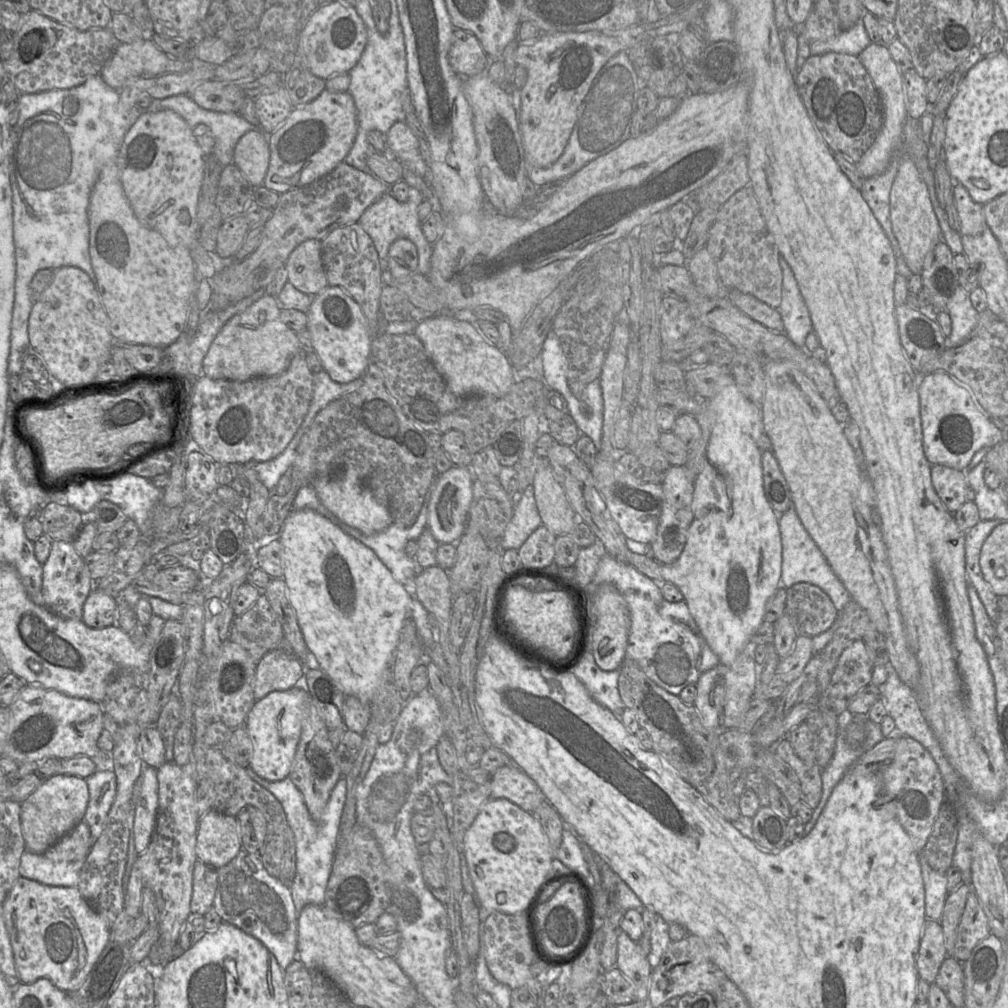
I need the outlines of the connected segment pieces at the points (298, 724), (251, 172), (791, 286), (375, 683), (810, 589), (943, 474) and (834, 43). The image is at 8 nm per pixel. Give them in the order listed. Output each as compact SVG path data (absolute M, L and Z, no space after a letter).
M301 682L291 689L269 693L264 698L255 701L249 710L244 723L252 742L249 767L261 778L274 782L289 777L300 739L307 697L308 691Z
M262 130L248 131L238 140L233 163L254 189L263 185L269 162L269 138Z
M781 255L779 264L782 270L782 301L777 310L784 323L784 333L796 346L805 348L806 337L813 331L810 313L794 273Z
M311 509L292 510L284 521L282 530L277 536L283 549L283 579L288 590L290 603L295 611L298 625L302 632L304 641L311 653L312 662L325 673L327 673L339 686L346 696L355 696L360 701L371 704L374 697L384 682L384 676L393 667L394 654L400 638L404 623L409 618L409 612L414 595L409 587L397 582L387 567L381 562L377 555L369 547L365 546L355 538L343 532L337 525L326 517Z
M806 582L786 589L786 607L798 635L813 638L826 631L836 620L838 611L829 596L819 587Z
M940 464L932 465L931 480L935 492L951 514L966 502L965 495L969 486L965 471Z
M862 18L849 30L839 32L826 41L816 41L810 45L811 55L822 55L828 52L858 56L871 40L866 32Z

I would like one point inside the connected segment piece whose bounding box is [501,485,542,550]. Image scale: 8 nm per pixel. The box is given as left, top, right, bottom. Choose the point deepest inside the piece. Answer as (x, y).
(526, 519)

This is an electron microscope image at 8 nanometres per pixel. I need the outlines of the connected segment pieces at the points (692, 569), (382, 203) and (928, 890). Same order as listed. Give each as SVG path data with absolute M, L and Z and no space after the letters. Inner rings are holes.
M735 382L723 387L709 401L714 411L714 423L703 469L694 482L694 519L688 529L681 555L671 564L662 564L651 555L639 555L626 549L626 563L656 583L674 584L683 594L690 614L706 643L718 657L719 665L730 666L764 621L766 604L780 583L782 545L779 515L771 508L763 490L763 451L758 447L758 440L764 433L761 407L747 399Z
M414 188L409 189L409 198L406 202L398 202L392 194L387 192L378 201L370 205L361 215L358 224L372 239L378 253L381 271L386 266L386 259L390 245L399 238L406 238L412 241L418 251L418 271L420 274L427 276L430 271L431 255L433 245L430 244L423 235L422 223L418 218L417 209L425 198L422 193Z
M922 852L919 853L919 863L925 891L926 919L940 921L948 895L946 873L933 870Z

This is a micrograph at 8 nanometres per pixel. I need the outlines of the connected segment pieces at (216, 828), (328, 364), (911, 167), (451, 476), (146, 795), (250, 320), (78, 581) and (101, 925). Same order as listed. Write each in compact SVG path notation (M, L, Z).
M214 808L198 821L195 852L197 860L218 869L241 850L238 821Z
M328 285L317 295L307 312L307 329L323 370L337 383L360 378L369 366L371 332L360 306L340 287Z
M908 155L901 157L890 191L892 231L898 241L905 263L912 274L921 274L927 254L941 241L942 232L935 215L927 186L914 161Z
M452 466L435 480L428 506L427 528L439 544L456 544L465 532L474 479L471 468Z
M147 766L142 772L140 795L134 820L134 839L138 855L147 849L151 841L156 827L157 808L157 769Z
M266 294L225 323L203 360L202 374L216 380L237 382L277 376L287 369L292 358L300 352L297 333L281 320L278 300Z
M52 541L49 557L43 565L44 606L61 618L82 620L84 603L94 588L89 568L74 549L72 542Z
M20 876L2 909L15 969L22 984L45 978L61 991L72 993L82 986L109 941L110 924L88 905L77 887L48 886Z

